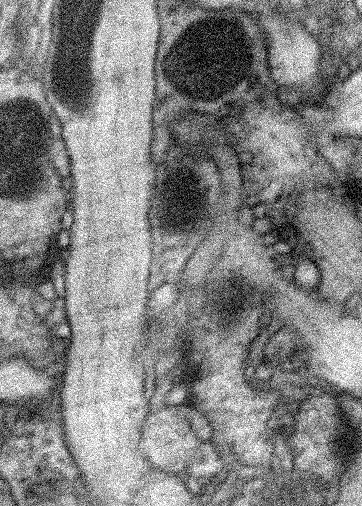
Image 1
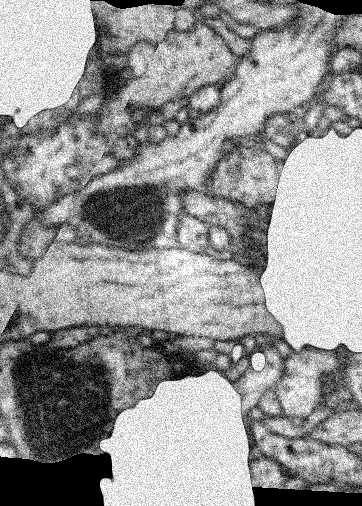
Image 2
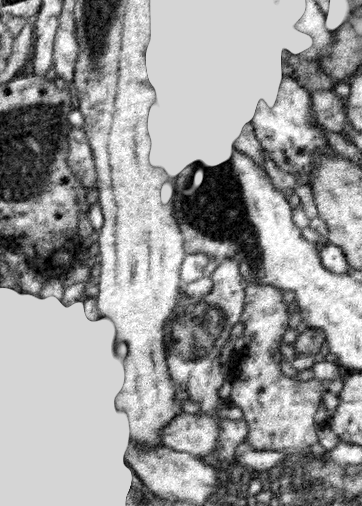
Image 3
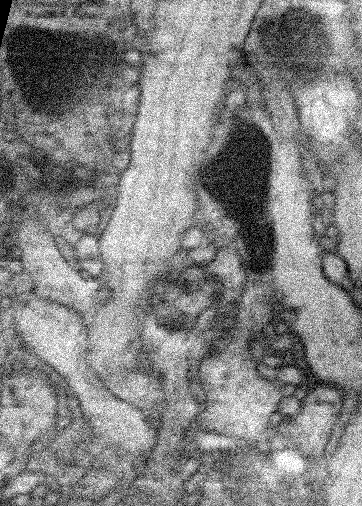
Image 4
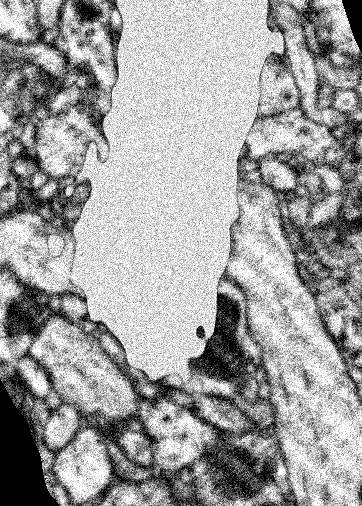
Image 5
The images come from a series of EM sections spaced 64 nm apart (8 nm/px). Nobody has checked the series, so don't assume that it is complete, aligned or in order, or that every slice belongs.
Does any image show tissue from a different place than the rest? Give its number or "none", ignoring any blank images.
none

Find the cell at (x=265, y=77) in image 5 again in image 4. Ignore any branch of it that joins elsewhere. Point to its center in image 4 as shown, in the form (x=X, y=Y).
(x=55, y=334)

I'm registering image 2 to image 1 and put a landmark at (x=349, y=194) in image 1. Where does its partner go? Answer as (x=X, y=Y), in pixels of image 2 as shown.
(x=116, y=84)

